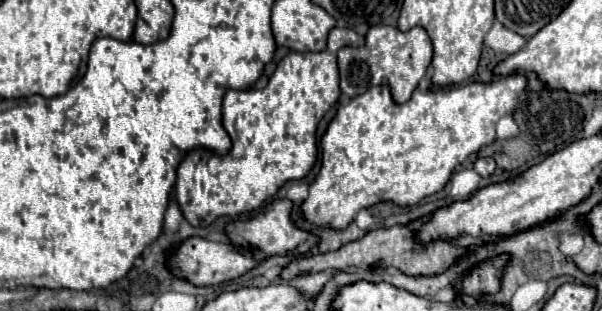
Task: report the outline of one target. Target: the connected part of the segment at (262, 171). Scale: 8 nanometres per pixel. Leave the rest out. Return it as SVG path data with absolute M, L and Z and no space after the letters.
M336 26L328 34L328 46L322 52L288 52L276 66L272 78L262 90L228 90L222 102L222 122L232 138L232 148L226 154L218 154L208 148L190 150L176 170L176 186L174 196L180 204L184 218L198 226L210 224L218 216L236 216L258 208L264 200L268 200L286 180L304 178L316 162L316 126L318 120L336 104L338 90L338 64L336 52L342 46L362 46L364 36L360 36L354 28Z

